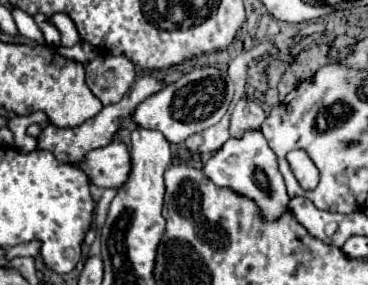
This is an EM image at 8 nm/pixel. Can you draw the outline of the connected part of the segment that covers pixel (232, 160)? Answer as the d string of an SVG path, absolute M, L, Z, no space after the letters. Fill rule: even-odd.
M245 132L243 138L229 138L225 146L205 162L203 172L213 184L251 198L257 204L263 220L277 220L289 212L291 198L285 192L285 182L277 168L277 156L273 156L273 150L261 132Z

